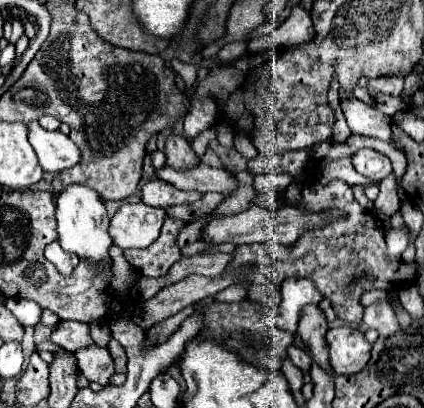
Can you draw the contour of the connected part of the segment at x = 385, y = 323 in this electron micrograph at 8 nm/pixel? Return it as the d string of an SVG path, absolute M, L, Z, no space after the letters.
M386 301L374 303L364 309L364 323L368 327L376 329L382 337L390 337L392 333L396 333L396 329L400 329L396 315L394 315L390 303L386 303Z

